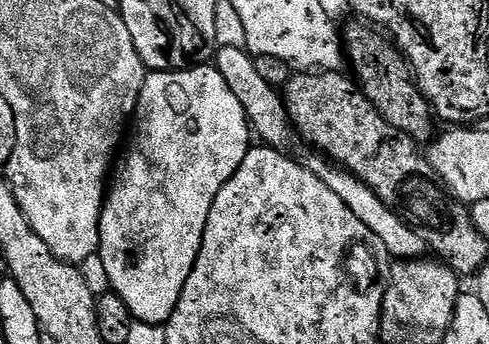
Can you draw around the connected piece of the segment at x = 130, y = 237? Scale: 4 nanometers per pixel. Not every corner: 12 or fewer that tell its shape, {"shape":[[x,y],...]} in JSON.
{"shape":[[212,65],[145,74],[102,265],[164,325],[254,135]]}

